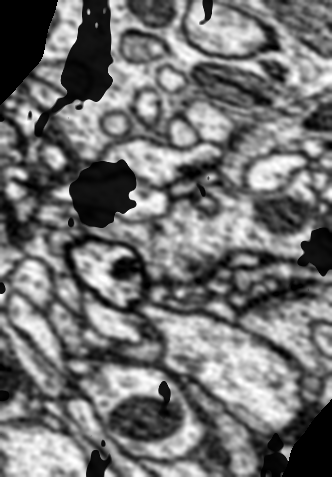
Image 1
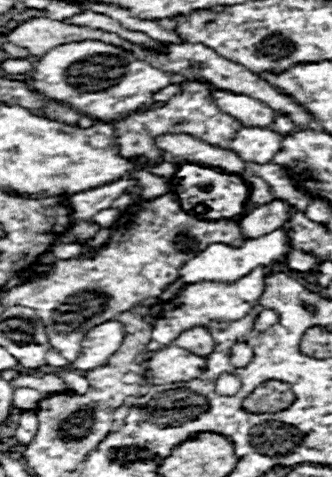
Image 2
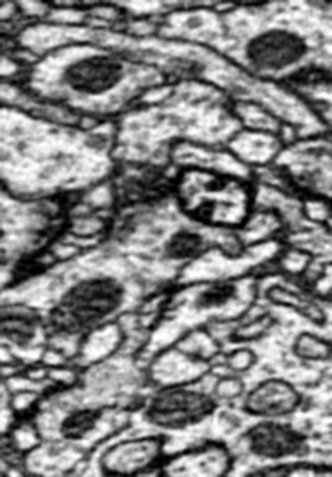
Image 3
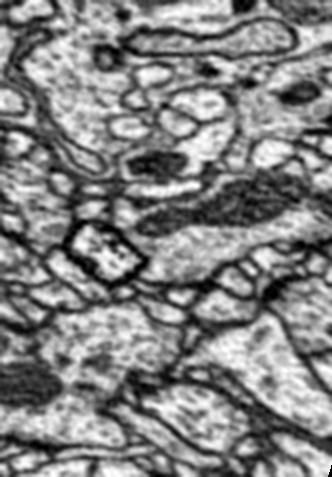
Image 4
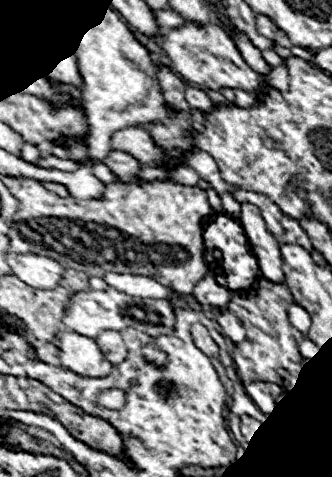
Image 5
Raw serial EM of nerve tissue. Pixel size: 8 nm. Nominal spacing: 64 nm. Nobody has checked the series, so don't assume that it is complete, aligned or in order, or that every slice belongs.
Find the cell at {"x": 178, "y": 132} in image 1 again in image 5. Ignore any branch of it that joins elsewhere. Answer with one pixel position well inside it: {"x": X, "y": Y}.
{"x": 111, "y": 342}

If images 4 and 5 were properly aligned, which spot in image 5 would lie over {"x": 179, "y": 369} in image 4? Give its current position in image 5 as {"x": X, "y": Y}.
{"x": 212, "y": 106}

